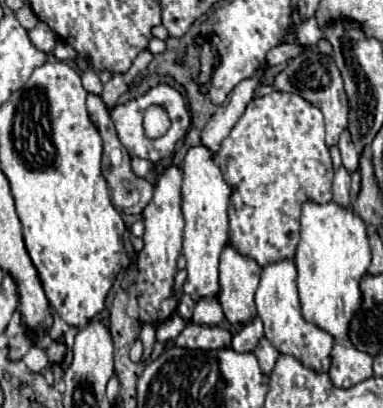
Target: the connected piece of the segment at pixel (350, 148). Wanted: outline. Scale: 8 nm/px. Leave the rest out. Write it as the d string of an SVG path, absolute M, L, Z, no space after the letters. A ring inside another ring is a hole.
M348 130L344 132L344 136L340 136L338 148L340 148L340 152L342 152L342 164L344 164L344 168L348 170L348 174L358 172L358 170L360 170L360 166L358 166L360 154L356 152L354 144L350 142L350 132L348 132Z

